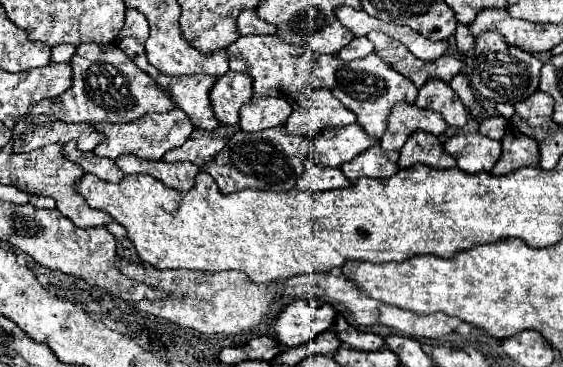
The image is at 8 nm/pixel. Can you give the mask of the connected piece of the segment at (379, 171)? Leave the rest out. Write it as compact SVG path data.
M375 145L373 149L367 149L365 153L361 153L361 157L355 157L353 161L349 161L349 165L343 165L341 171L349 181L357 181L359 177L383 179L399 171L397 159L399 159L397 153L385 153L379 145Z

